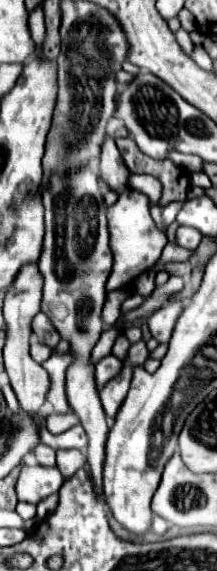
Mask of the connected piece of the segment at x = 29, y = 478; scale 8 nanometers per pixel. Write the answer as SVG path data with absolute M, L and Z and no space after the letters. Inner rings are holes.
M23 467L17 481L17 497L19 501L27 501L37 505L45 497L57 493L63 485L63 477L57 467Z

